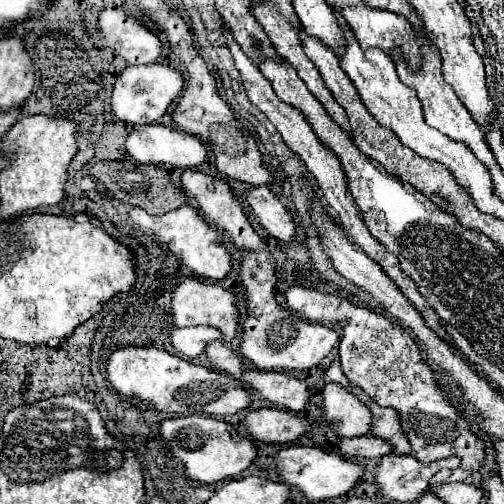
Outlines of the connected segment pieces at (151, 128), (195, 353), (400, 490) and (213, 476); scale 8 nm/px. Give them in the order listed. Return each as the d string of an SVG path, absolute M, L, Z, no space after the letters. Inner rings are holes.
M159 124L139 126L127 138L127 152L141 164L167 164L179 170L197 168L207 158L207 148L193 134L165 128ZM191 146L191 162L187 162Z
M199 326L199 328L173 328L171 344L187 360L195 360L205 352L205 346L211 340L219 340L223 334L217 328Z
M387 454L381 458L375 480L387 502L413 502L423 496L429 488L429 480L443 468L459 468L461 460L457 456L423 464L415 460L413 454L399 456Z
M195 414L163 420L161 434L173 456L183 460L187 476L205 484L217 484L227 478L237 478L257 458L257 444L249 434L241 434L229 422L211 416Z

